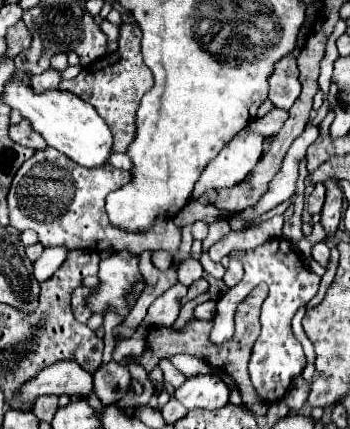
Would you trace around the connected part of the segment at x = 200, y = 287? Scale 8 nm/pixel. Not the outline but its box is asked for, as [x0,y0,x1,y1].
[182,279,208,305]

